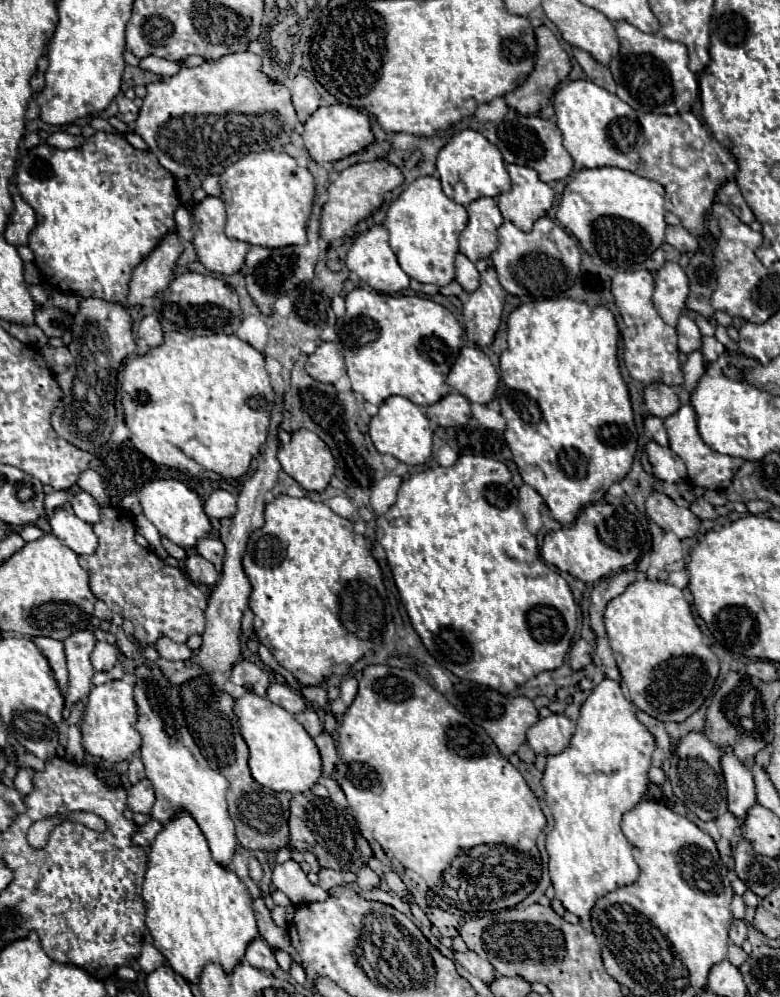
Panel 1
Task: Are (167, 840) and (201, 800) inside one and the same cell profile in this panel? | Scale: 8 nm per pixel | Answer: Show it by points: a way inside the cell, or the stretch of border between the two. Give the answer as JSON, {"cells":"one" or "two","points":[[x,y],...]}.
{"cells":"two","points":[[163,824],[171,821],[178,813],[189,813],[202,830],[214,861],[222,865],[222,867],[230,867]]}

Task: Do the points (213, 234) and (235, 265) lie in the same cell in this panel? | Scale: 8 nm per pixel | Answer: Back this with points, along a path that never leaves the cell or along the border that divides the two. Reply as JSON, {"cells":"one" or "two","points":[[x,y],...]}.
{"cells":"one","points":[[232,265]]}

